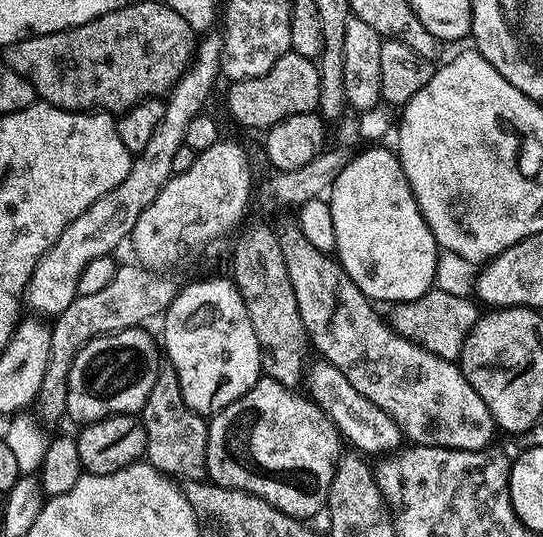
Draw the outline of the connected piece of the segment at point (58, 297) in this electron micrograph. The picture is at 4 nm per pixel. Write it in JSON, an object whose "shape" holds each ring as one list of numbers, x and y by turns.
{"shape":[[218,36,207,37,198,44,197,54,191,68,183,74,183,78,171,89,165,97,165,119,157,125,157,131,153,131,153,139,149,139,145,151,134,154,129,175,113,187,97,203,93,203,65,231,61,231,61,239,41,255,37,267,31,276,31,282,27,287,25,301,37,309,38,314,51,313,58,315,65,311,77,296,77,279,81,279,81,271,85,271,85,265,92,259,114,254,119,244,130,238,137,219,141,219,141,211,157,199,161,187,173,176,173,158,177,147,183,145,185,130,189,123,193,123,195,117,200,116,203,103,211,93,211,87,221,69,221,54,223,42]]}

